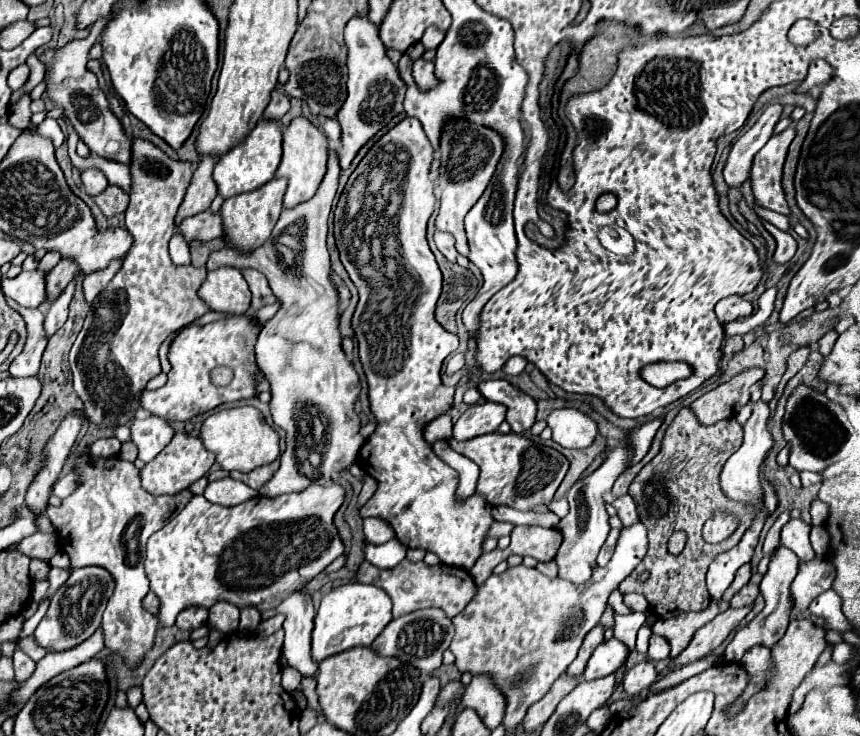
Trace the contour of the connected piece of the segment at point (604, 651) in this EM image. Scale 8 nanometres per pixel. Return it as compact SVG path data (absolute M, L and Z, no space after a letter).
M617 638L605 640L595 648L593 656L589 658L583 678L595 680L595 678L603 678L607 674L617 672L625 664L627 656L629 656L629 648L623 642L619 642Z

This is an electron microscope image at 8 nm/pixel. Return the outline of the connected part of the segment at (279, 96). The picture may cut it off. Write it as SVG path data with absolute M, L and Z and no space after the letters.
M275 90L275 92L271 94L271 102L269 102L269 106L265 108L263 118L269 118L269 120L281 120L283 114L289 110L289 106L291 106L291 104L289 104L289 96Z

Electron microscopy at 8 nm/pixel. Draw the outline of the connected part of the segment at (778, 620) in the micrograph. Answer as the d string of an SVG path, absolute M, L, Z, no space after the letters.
M785 546L777 548L775 556L771 558L769 570L761 582L761 594L765 598L765 608L747 626L737 630L737 634L733 636L733 640L729 642L725 650L725 660L741 660L741 656L753 646L773 648L773 644L777 644L783 638L787 624L789 624L789 614L791 614L791 582L797 576L797 564L799 564L799 558L789 548Z

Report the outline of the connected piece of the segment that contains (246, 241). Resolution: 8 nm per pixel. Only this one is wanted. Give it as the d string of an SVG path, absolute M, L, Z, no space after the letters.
M273 178L263 188L257 188L255 192L243 192L239 196L231 196L223 202L225 210L221 210L223 226L225 226L225 244L233 246L241 252L249 252L251 248L257 248L271 236L271 228L279 220L279 214L283 210L283 196L287 190L287 180Z

